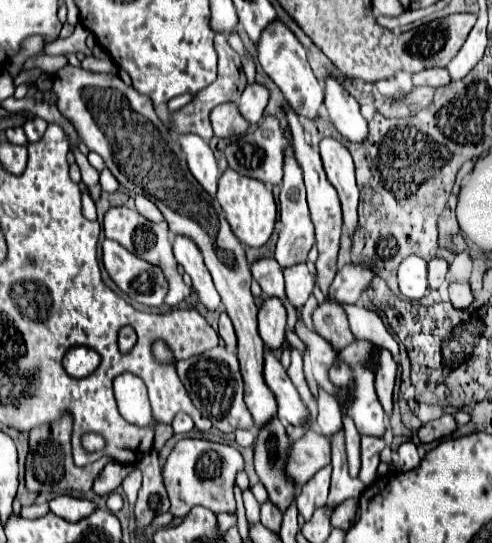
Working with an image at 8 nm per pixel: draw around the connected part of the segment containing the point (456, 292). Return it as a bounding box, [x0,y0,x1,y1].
[448,283,472,309]

